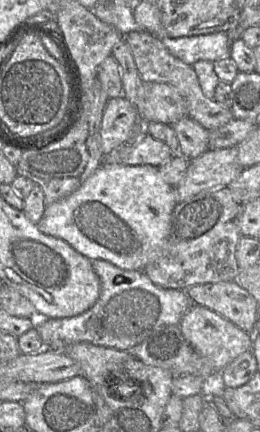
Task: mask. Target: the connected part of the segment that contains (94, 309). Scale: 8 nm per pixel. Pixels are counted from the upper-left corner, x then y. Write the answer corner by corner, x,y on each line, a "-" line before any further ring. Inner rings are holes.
102,259
91,261
101,284
98,300
90,309
74,317
37,318
36,329
43,348
64,350
68,345
87,342
128,351
161,327
180,325
182,317
193,306
185,290
159,287
142,270
124,270

